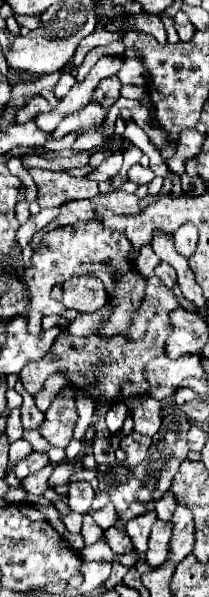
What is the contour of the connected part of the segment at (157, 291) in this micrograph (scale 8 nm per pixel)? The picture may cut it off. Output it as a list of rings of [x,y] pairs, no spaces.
[[[151,276],[147,278],[143,302],[139,304],[137,314],[125,332],[113,338],[107,338],[107,340],[101,340],[101,336],[75,338],[75,336],[61,334],[59,342],[51,346],[51,354],[47,354],[47,358],[23,368],[21,380],[29,394],[37,394],[43,388],[43,382],[47,376],[55,372],[65,372],[69,382],[73,382],[87,396],[95,398],[97,404],[101,404],[97,412],[99,420],[97,420],[95,444],[93,444],[93,454],[95,454],[97,464],[115,462],[115,450],[109,440],[111,432],[105,426],[105,412],[109,410],[109,406],[113,406],[119,400],[147,394],[147,380],[143,380],[143,366],[151,358],[163,354],[163,342],[167,340],[167,318],[165,316],[178,305],[177,299],[173,298],[173,292],[157,276]]]

